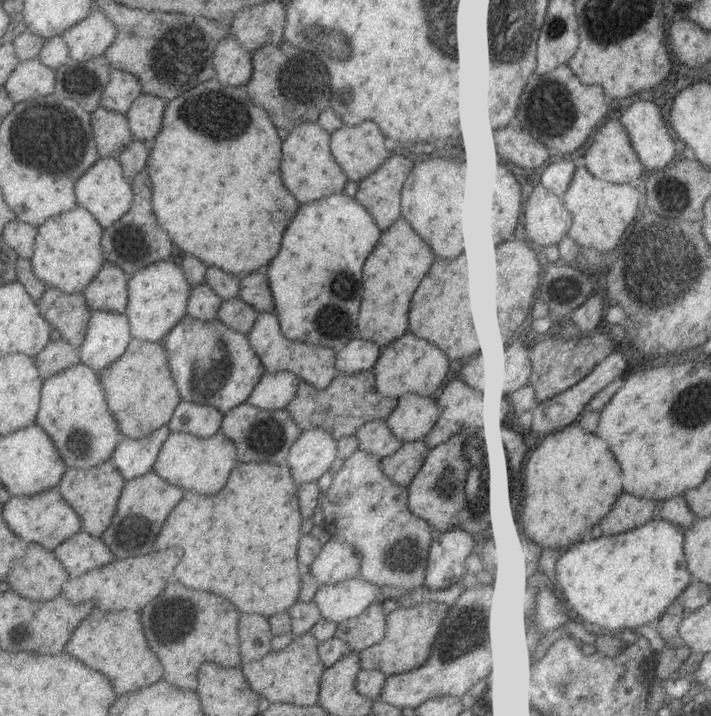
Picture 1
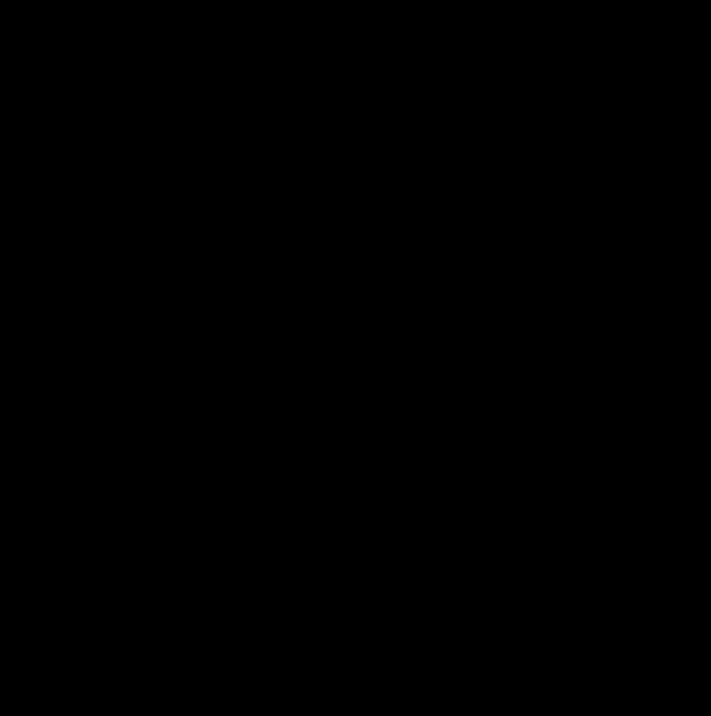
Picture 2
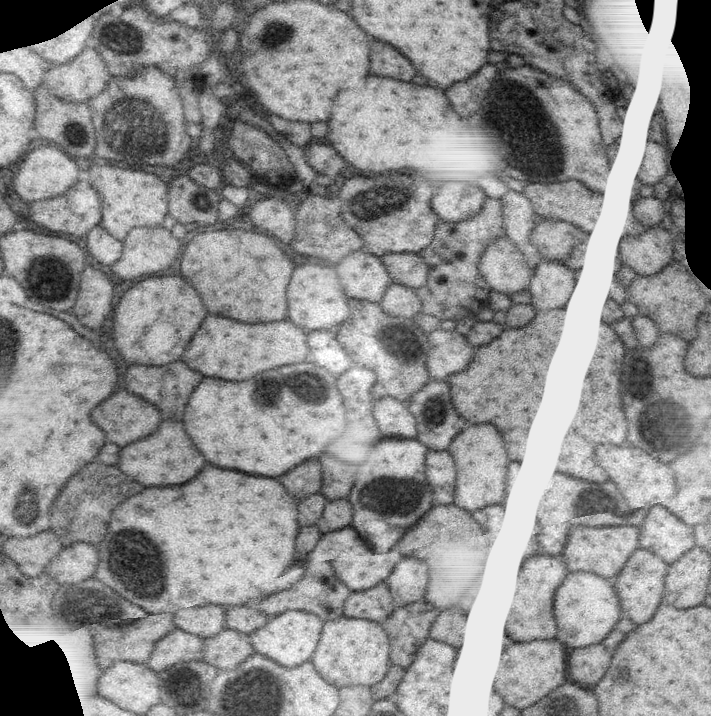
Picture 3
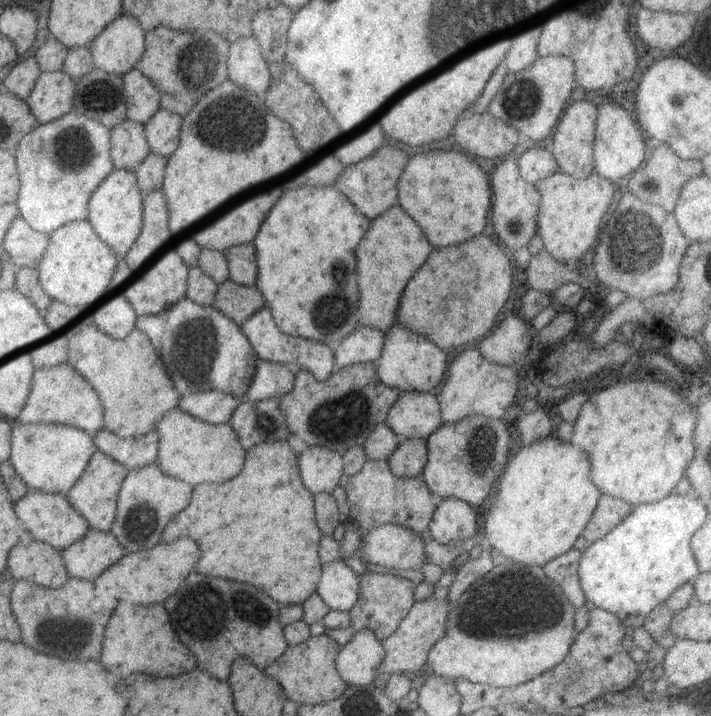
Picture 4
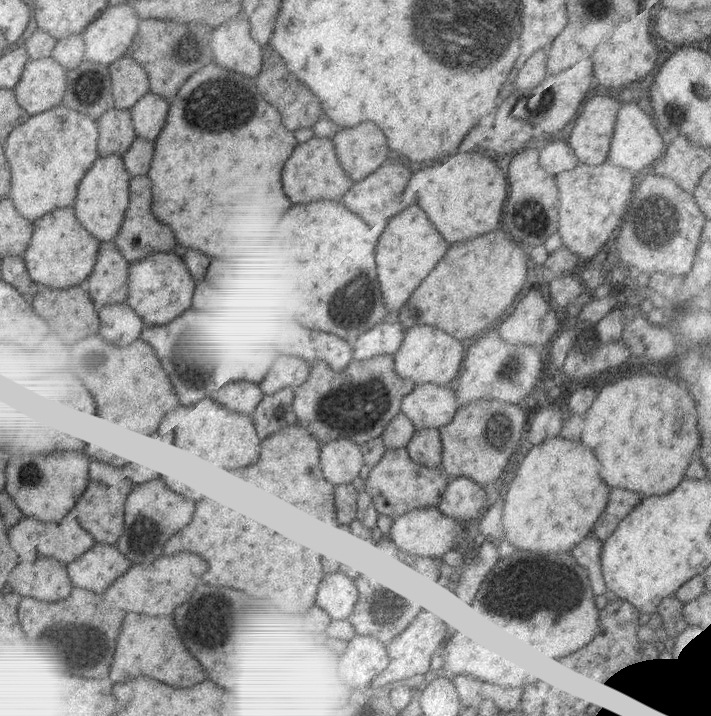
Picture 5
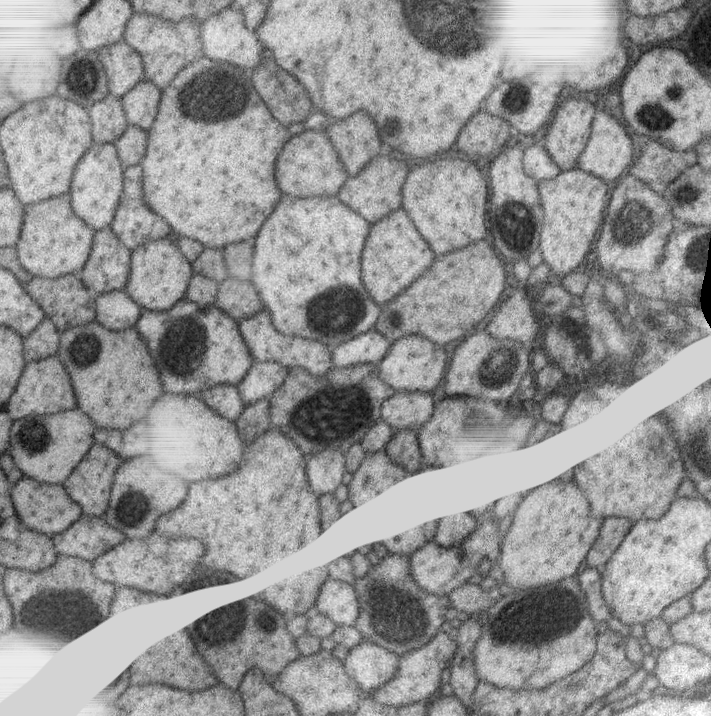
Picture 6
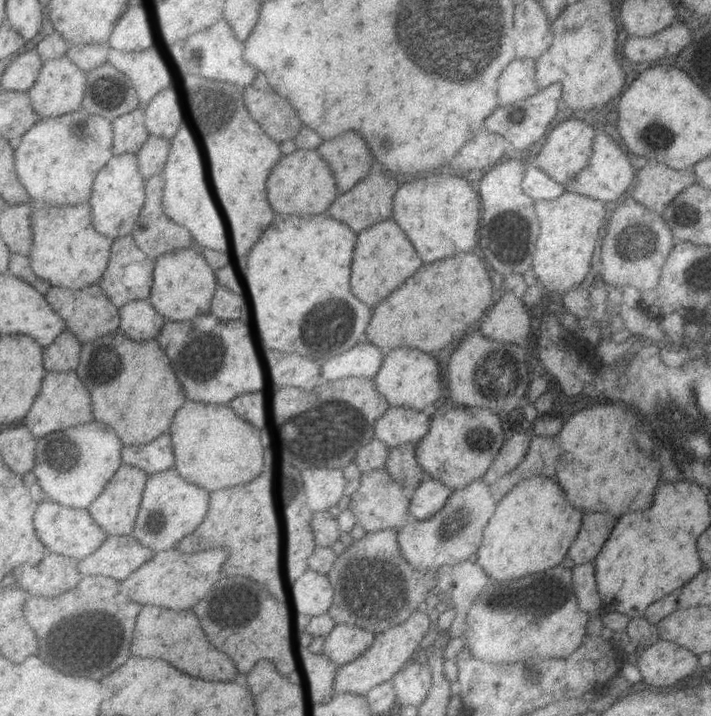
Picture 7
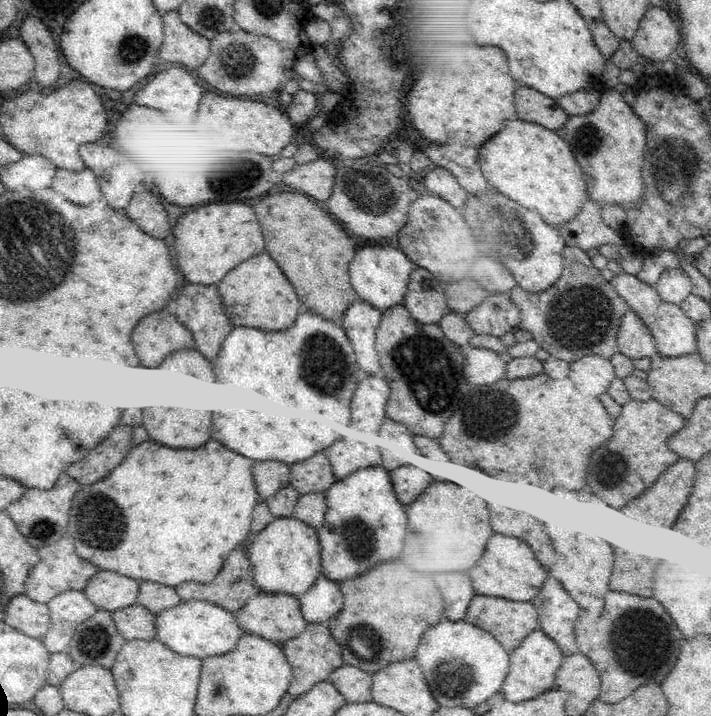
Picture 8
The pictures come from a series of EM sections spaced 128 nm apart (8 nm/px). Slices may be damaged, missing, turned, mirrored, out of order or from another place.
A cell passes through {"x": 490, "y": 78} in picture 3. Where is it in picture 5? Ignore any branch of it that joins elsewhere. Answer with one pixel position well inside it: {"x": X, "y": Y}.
{"x": 587, "y": 552}

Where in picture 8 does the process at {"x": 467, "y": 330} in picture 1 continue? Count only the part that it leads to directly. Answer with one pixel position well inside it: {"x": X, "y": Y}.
{"x": 313, "y": 249}

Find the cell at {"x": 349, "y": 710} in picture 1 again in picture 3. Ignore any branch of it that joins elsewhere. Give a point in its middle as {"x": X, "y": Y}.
{"x": 648, "y": 253}

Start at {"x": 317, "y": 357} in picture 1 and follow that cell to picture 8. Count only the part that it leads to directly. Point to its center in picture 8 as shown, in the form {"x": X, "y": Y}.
{"x": 359, "y": 449}

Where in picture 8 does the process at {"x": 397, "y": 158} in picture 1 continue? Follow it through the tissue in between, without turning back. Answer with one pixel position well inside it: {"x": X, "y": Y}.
{"x": 201, "y": 308}

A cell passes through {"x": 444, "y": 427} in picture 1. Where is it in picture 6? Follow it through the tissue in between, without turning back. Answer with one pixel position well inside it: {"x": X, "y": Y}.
{"x": 486, "y": 368}

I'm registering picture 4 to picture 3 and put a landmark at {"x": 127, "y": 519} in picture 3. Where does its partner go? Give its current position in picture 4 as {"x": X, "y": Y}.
{"x": 279, "y": 135}

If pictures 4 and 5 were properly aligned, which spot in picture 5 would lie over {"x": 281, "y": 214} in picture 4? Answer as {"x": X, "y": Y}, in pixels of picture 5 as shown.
{"x": 291, "y": 226}

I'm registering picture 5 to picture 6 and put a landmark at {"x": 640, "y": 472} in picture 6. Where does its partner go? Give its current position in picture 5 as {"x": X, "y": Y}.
{"x": 645, "y": 446}

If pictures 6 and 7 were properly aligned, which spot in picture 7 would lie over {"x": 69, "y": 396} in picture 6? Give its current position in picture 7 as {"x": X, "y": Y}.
{"x": 92, "y": 412}

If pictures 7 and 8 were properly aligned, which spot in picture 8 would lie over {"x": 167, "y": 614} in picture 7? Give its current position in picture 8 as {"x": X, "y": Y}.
{"x": 614, "y": 566}

